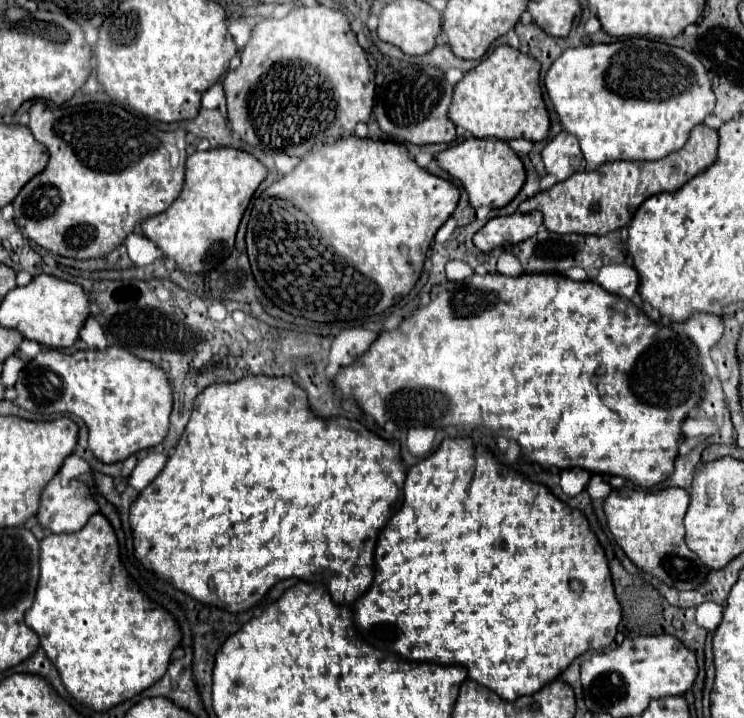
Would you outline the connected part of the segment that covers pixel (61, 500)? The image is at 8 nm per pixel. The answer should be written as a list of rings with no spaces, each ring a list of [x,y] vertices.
[[[54,476],[40,496],[38,524],[54,534],[76,532],[96,512],[98,502],[84,482],[70,480],[62,486],[60,476]]]

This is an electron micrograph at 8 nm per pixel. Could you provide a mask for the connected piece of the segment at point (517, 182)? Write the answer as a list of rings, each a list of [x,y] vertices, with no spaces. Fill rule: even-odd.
[[[468,138],[460,144],[448,146],[436,156],[436,160],[442,170],[446,170],[452,178],[462,182],[474,208],[502,208],[514,200],[514,196],[526,182],[526,170],[520,156],[506,142],[496,138]]]

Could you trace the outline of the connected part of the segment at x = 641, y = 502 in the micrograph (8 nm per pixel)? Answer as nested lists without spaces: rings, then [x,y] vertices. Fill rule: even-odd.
[[[666,488],[660,492],[616,490],[604,502],[610,532],[624,554],[644,572],[650,572],[664,584],[678,590],[694,590],[704,584],[708,566],[684,542],[684,514],[690,504],[690,494],[682,488]]]

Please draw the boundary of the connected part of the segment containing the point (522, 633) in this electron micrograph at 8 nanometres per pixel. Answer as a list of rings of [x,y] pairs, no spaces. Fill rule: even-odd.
[[[444,438],[442,444],[420,460],[416,466],[408,468],[406,476],[406,498],[402,508],[388,520],[376,548],[376,576],[370,590],[360,596],[354,602],[354,622],[358,632],[380,650],[392,650],[400,654],[406,660],[418,660],[418,662],[436,662],[436,664],[462,664],[468,670],[468,678],[476,680],[478,684],[494,690],[504,700],[516,700],[518,696],[532,694],[540,690],[544,684],[556,680],[580,654],[586,650],[600,650],[614,642],[616,628],[620,624],[620,604],[614,596],[612,576],[608,568],[608,560],[604,556],[604,548],[600,546],[596,534],[590,530],[586,516],[570,508],[568,504],[560,502],[548,486],[530,482],[520,472],[502,466],[494,454],[478,444],[474,446],[472,440],[466,438]],[[572,580],[578,580],[582,584],[578,592],[570,586]]]

